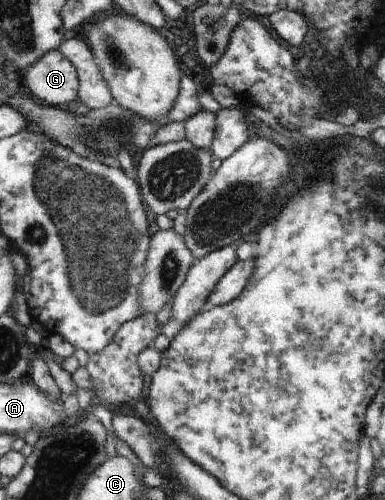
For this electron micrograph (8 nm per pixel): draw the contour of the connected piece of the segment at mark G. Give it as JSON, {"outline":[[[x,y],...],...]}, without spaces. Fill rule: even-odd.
{"outline":[[[57,49],[25,69],[24,76],[27,92],[45,104],[62,107],[78,97],[80,83],[76,69]]]}

